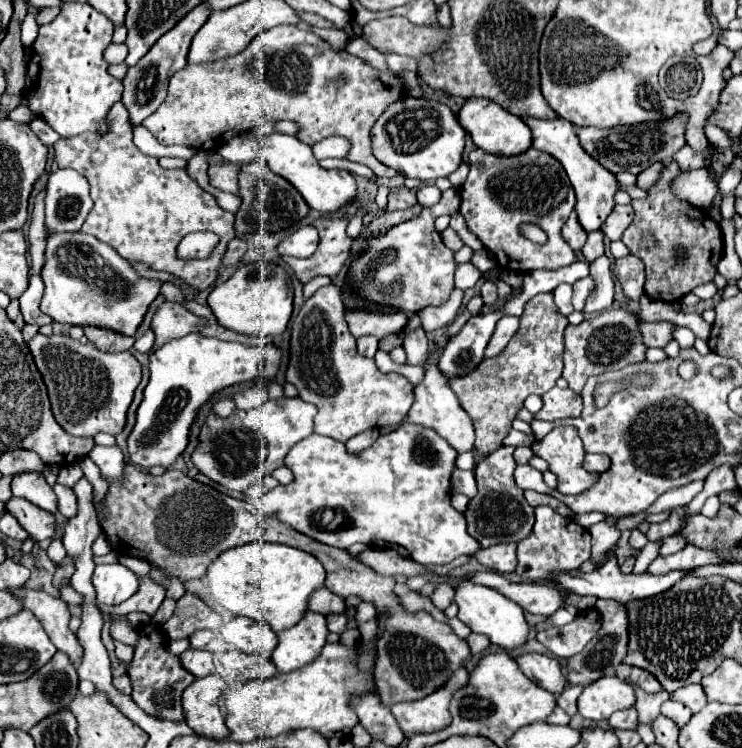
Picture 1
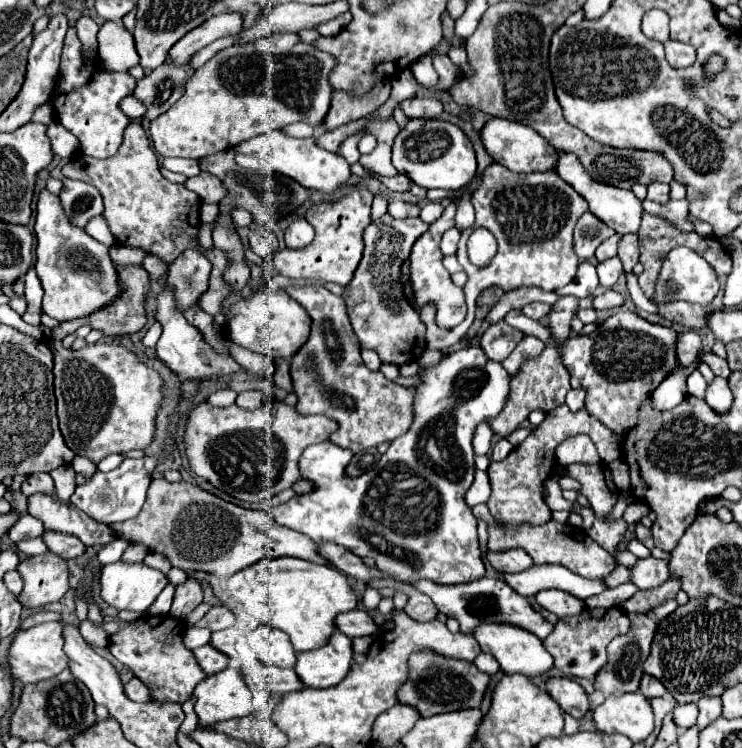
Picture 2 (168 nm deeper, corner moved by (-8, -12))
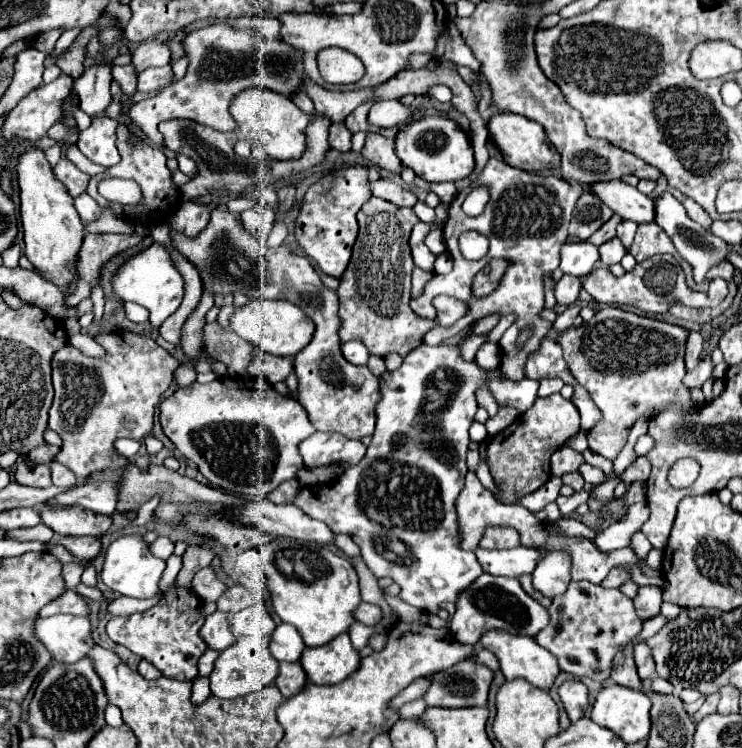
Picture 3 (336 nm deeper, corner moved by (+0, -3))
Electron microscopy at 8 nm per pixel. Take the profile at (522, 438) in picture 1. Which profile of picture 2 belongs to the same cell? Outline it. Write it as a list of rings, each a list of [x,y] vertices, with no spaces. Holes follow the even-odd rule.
[[[499,439],[493,448],[492,460],[500,461],[508,456],[514,449],[507,439]]]

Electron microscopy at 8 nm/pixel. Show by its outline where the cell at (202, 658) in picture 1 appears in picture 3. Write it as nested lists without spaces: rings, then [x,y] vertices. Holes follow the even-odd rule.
[[[214,611],[214,613],[206,619],[204,627],[200,629],[200,635],[202,635],[202,639],[206,641],[206,645],[208,645],[210,649],[224,651],[226,647],[230,647],[230,645],[236,641],[234,633],[230,631],[228,617],[230,617],[230,613]]]

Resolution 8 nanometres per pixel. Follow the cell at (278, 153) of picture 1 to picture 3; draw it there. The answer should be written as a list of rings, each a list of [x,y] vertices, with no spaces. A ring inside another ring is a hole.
[[[248,87],[240,91],[232,103],[230,113],[238,123],[238,133],[242,139],[250,143],[260,143],[266,151],[266,155],[274,159],[298,159],[306,149],[306,127],[308,119],[312,119],[312,113],[304,113],[298,109],[286,95],[264,91],[264,87]]]

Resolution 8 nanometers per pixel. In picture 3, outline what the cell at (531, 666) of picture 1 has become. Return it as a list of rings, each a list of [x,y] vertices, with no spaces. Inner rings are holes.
[[[572,679],[572,681],[566,681],[558,693],[560,693],[560,699],[564,703],[564,709],[570,721],[576,723],[588,709],[588,687],[582,681]]]

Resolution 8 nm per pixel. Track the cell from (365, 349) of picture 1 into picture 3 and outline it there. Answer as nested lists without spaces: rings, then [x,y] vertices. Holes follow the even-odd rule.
[[[348,341],[342,343],[342,355],[352,363],[352,365],[366,365],[368,363],[368,349],[360,341]]]

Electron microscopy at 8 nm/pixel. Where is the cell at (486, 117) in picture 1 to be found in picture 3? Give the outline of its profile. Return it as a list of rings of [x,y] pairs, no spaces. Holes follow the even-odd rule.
[[[498,113],[490,119],[488,131],[490,131],[492,141],[502,151],[504,161],[512,167],[524,169],[524,171],[542,171],[542,169],[560,167],[560,153],[556,151],[556,147],[552,147],[552,143],[548,143],[544,129],[536,121],[530,121],[514,113]]]

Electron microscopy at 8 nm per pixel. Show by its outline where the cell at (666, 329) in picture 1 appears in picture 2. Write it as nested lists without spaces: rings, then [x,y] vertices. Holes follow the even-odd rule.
[[[694,330],[678,334],[676,358],[682,366],[692,366],[696,356],[698,356],[698,350],[700,350],[700,336]]]

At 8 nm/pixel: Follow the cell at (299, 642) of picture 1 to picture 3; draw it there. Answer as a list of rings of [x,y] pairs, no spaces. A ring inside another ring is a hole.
[[[338,635],[324,647],[306,647],[300,659],[308,681],[314,685],[336,685],[350,677],[360,667],[360,651],[350,643],[350,637]]]

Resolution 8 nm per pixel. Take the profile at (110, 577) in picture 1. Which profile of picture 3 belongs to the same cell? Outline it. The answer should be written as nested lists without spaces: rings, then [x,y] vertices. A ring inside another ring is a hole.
[[[122,535],[114,539],[106,549],[106,563],[102,569],[102,581],[112,589],[128,597],[150,599],[160,593],[160,579],[166,569],[166,561],[150,553],[150,545],[142,535]]]

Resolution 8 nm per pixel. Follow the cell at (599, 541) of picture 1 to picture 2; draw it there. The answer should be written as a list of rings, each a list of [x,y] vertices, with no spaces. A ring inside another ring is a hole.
[[[644,502],[630,504],[630,506],[626,508],[626,512],[624,512],[624,520],[626,520],[628,526],[634,526],[634,524],[638,524],[644,516],[648,516],[648,512],[650,512],[650,508],[648,508]]]

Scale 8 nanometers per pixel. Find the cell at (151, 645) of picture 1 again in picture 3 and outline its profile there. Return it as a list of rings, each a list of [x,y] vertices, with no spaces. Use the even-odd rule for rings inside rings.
[[[178,581],[170,585],[166,593],[162,593],[160,601],[134,615],[124,615],[124,617],[112,617],[106,625],[108,637],[142,659],[150,661],[154,667],[162,671],[164,677],[170,679],[194,679],[198,675],[198,659],[206,651],[204,641],[200,639],[200,627],[204,625],[204,615],[202,615],[202,601],[198,599],[196,591],[192,585],[184,587]]]

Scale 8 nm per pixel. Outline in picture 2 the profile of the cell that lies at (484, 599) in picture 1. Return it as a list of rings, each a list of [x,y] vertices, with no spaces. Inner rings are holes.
[[[480,624],[476,626],[474,638],[478,640],[482,652],[488,652],[498,660],[500,668],[506,674],[518,672],[528,678],[534,678],[538,674],[544,674],[554,664],[554,658],[546,652],[542,640],[538,636],[532,636],[530,632],[524,632],[524,628],[516,628],[510,624]]]

